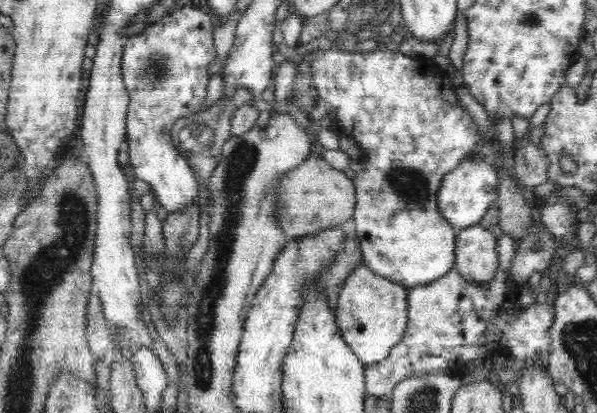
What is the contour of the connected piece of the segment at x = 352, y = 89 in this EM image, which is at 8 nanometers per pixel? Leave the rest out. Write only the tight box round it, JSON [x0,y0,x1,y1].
[305,43,481,288]

